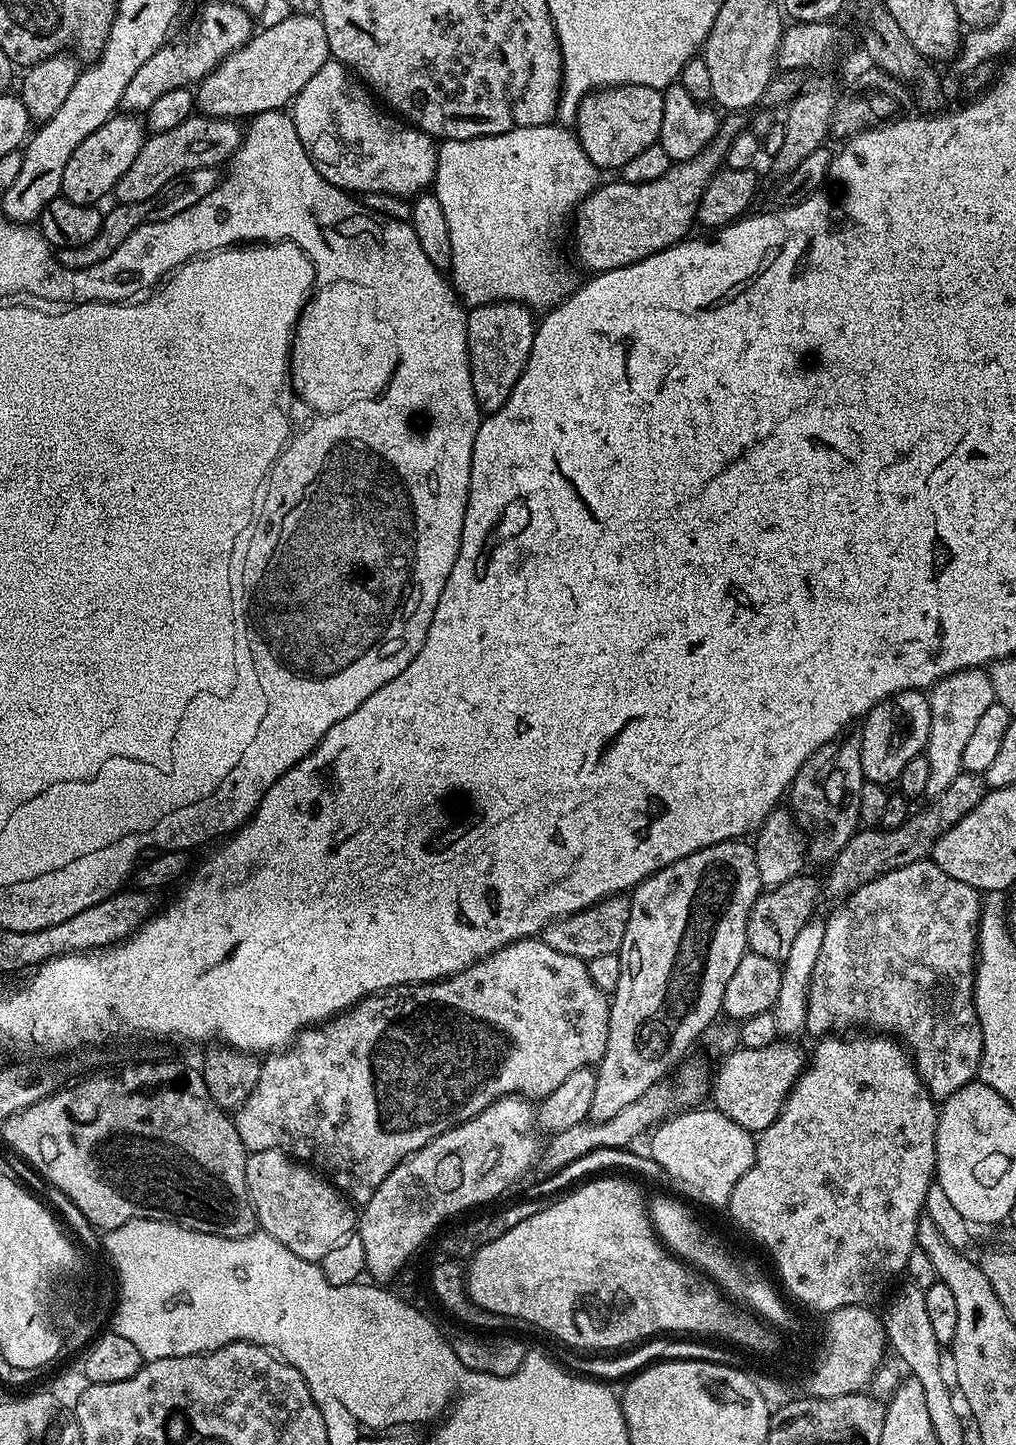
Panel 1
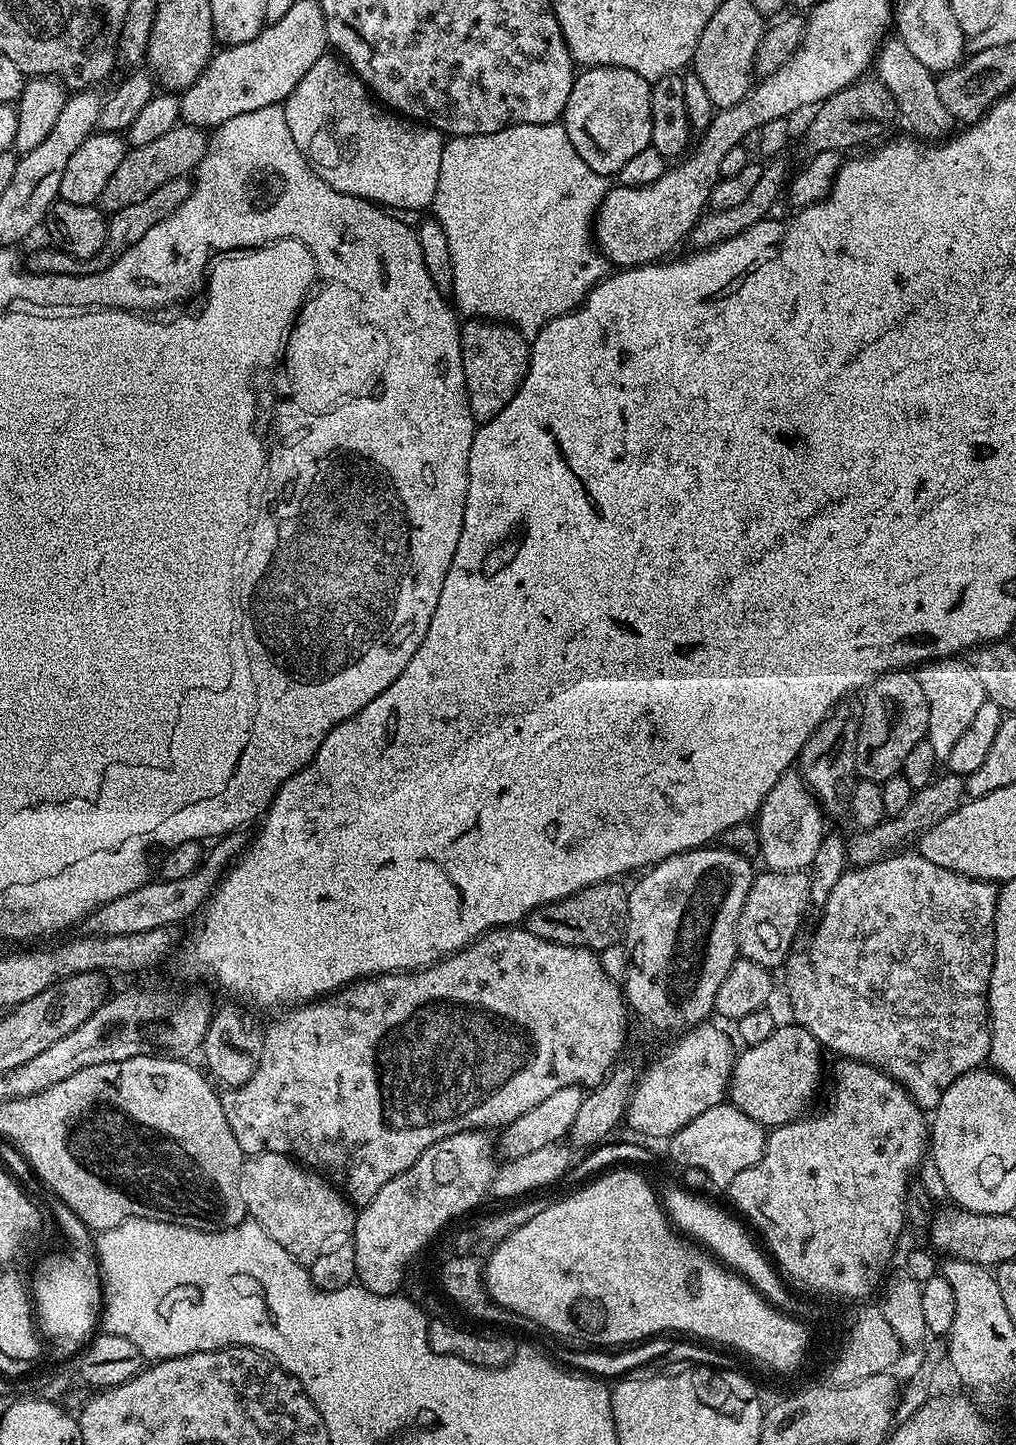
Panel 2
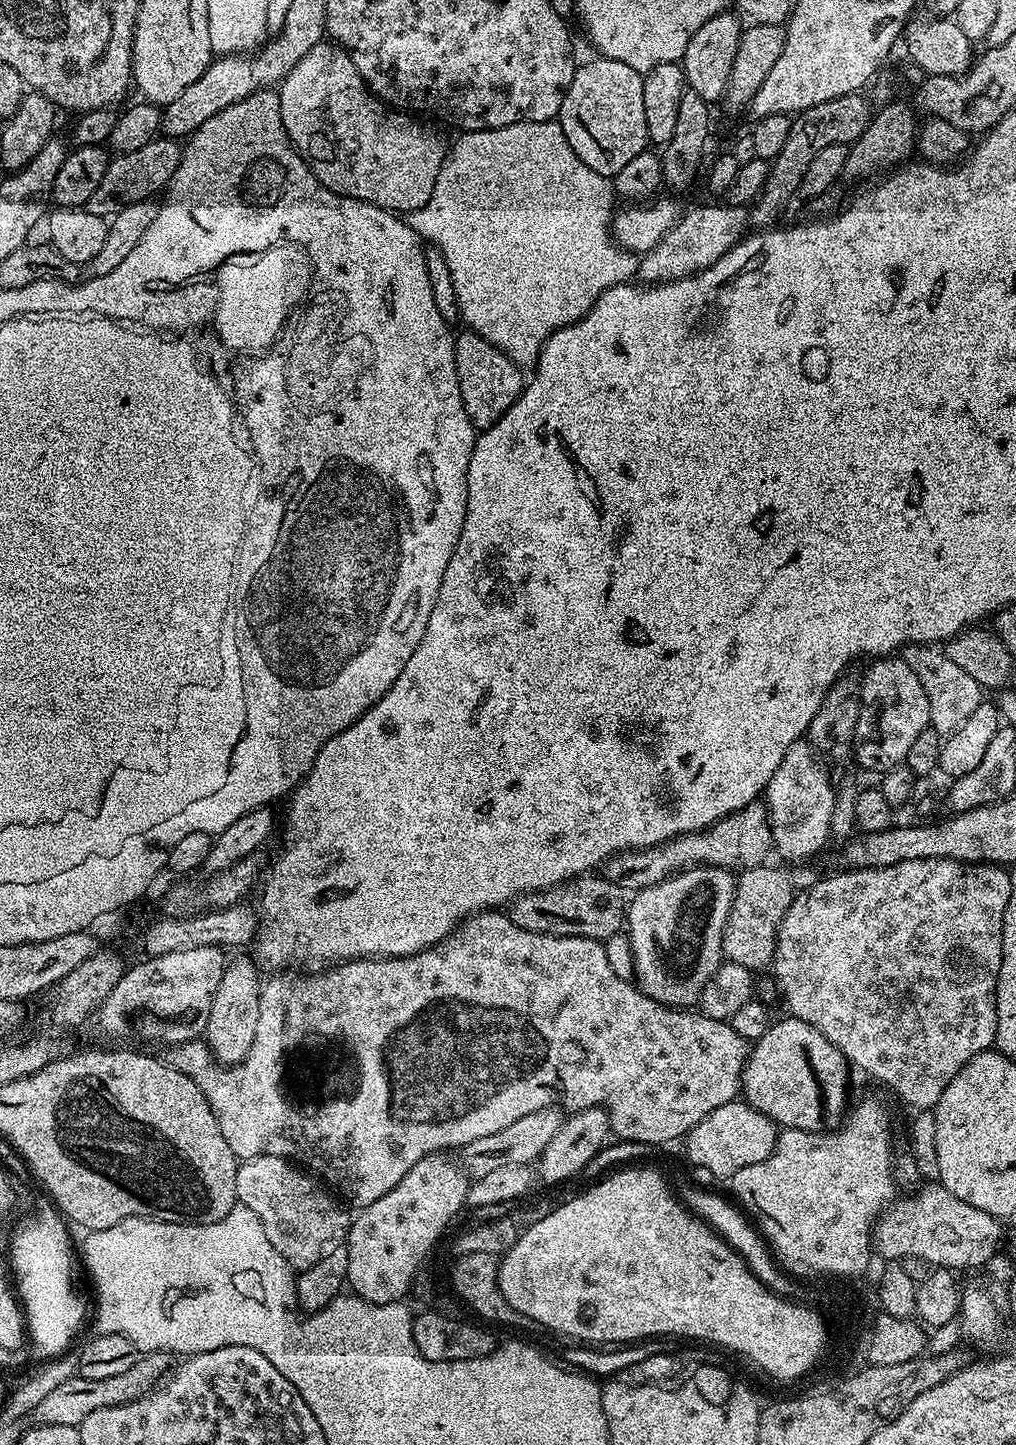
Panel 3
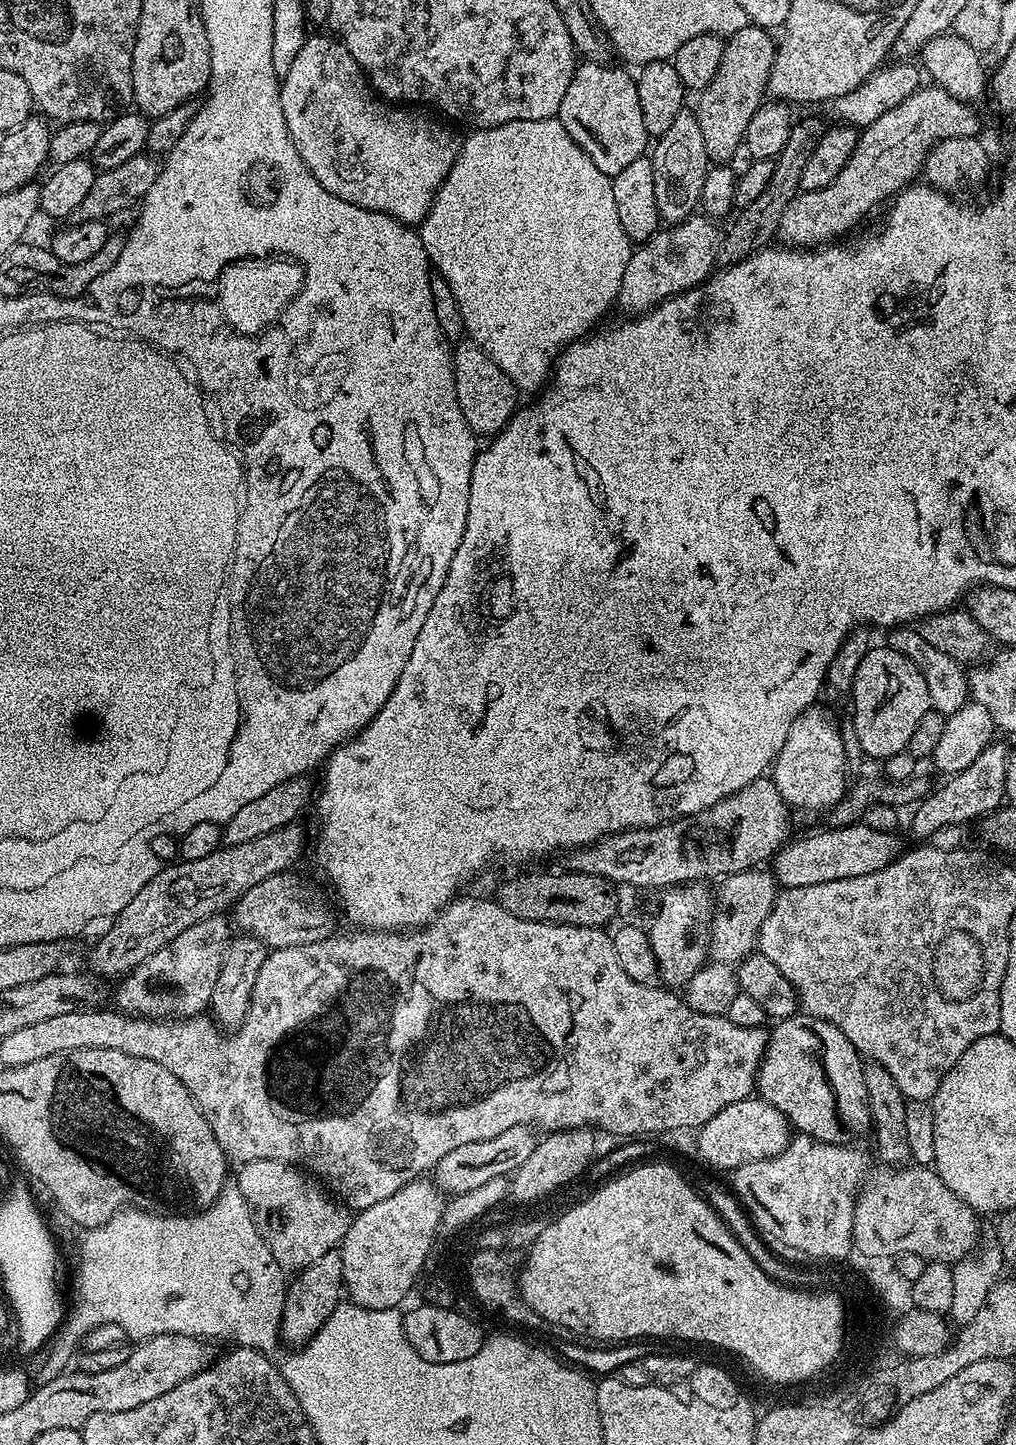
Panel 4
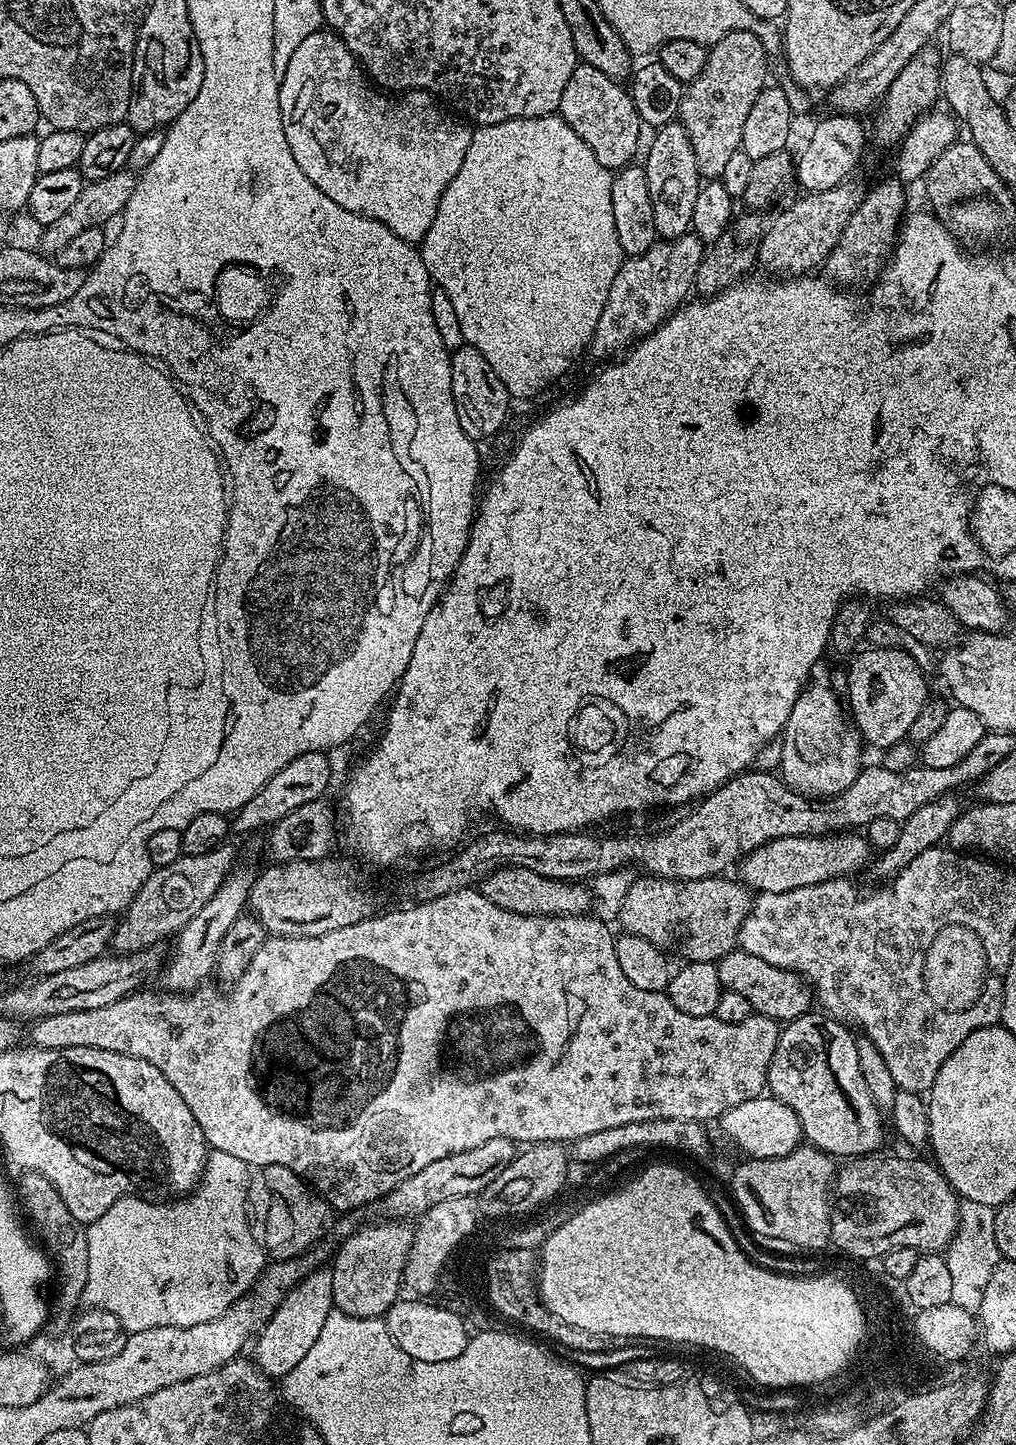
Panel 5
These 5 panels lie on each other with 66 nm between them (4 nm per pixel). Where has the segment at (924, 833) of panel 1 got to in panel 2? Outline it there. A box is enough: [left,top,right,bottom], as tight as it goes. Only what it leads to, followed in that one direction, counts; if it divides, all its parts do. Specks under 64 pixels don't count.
[847,774,966,868]

